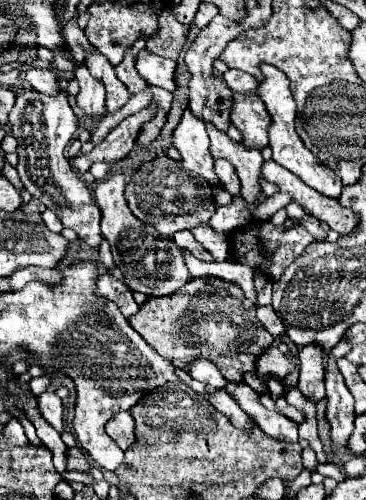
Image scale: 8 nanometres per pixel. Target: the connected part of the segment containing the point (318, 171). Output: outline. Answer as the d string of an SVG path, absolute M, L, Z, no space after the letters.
M264 65L262 67L264 73L264 81L258 85L258 95L264 101L270 117L272 117L272 127L270 127L270 147L274 153L274 161L282 167L286 167L288 171L292 171L296 177L300 177L308 187L316 189L318 193L338 199L342 193L342 183L340 177L336 177L336 173L332 169L328 169L326 165L322 165L302 143L302 139L298 137L296 129L294 129L294 119L296 119L296 103L292 99L290 93L290 83L288 77L284 77L284 73L272 65Z

